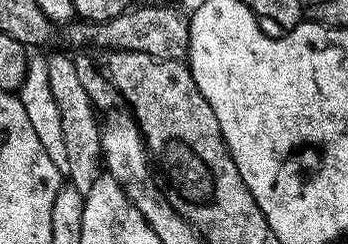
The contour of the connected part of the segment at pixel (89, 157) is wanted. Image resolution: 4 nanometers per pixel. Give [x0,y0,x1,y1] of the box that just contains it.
[47,55,101,195]

